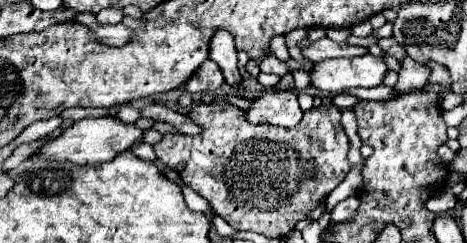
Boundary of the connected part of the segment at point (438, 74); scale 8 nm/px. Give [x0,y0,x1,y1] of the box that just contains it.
[429,65,449,85]

